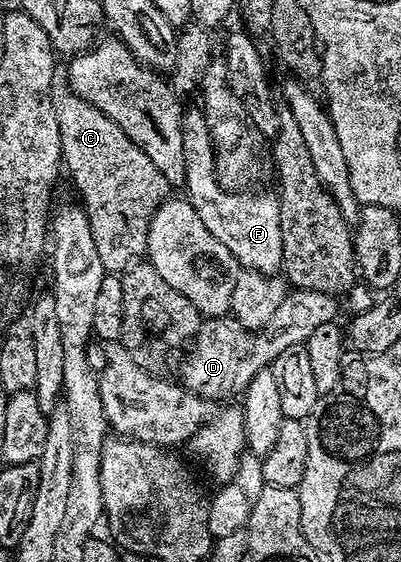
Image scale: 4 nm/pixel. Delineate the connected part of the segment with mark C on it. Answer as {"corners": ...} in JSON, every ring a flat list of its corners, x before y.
{"corners":[[56,65,53,72,51,103,57,116,57,128,61,132,62,165,66,173,67,170,71,173,71,178,83,197,81,206,89,216,93,228,93,241,97,243,97,253,101,255,103,269,107,272,126,271,146,255,151,217,169,194,165,176,157,168,157,164,153,164,153,160,145,156,142,148,133,144,133,140,129,140,125,132,121,132,121,128,113,119,79,97,79,93,71,87,71,75,66,65]]}

